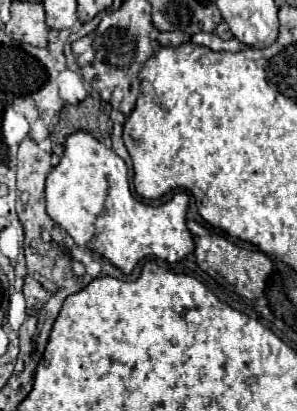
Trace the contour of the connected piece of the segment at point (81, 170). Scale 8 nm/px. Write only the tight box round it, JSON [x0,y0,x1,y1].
[45,131,193,273]

